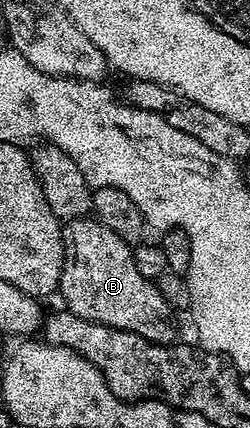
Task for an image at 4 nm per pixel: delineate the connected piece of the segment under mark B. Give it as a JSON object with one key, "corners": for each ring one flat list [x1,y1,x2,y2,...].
{"corners":[[93,217,68,220,62,226,61,236,65,242,65,264,61,274,59,295,65,298,64,306,67,310,87,321,135,333,152,343,172,344,178,338,179,331,175,325,173,328,171,317,173,315,167,301,163,299,156,282,139,273,139,268,133,260,133,247,130,244,125,243,120,236]]}

